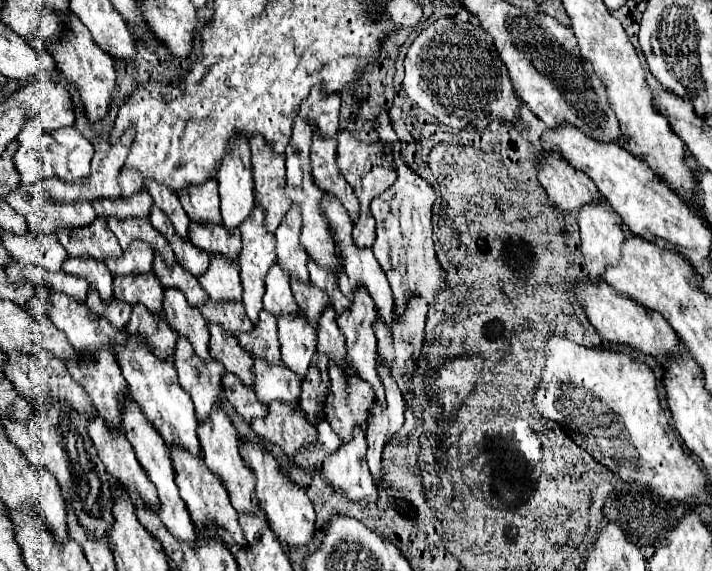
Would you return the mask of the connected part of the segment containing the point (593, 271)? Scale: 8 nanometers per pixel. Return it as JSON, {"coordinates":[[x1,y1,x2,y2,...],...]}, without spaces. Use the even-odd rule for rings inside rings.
{"coordinates":[[603,203,587,205,579,213,581,231,581,253,585,257,585,267,593,283,601,283,601,273,617,265,621,259,621,245,625,241,625,231,619,219]]}

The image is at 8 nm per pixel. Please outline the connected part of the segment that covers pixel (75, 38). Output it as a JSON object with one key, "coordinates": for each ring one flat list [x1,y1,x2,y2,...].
{"coordinates":[[77,17,71,19,71,29,73,29,71,35,65,37,65,39,59,39,59,41,53,41,53,43,35,39,35,41,31,41,31,45,37,51,47,51,53,57,59,71,77,89,77,93,81,97,81,103,83,103,83,109,85,109,87,125,95,127,103,117,107,117,109,105,111,105,111,95,113,95,113,91,117,87,115,61,105,51,101,51,97,47,97,43,91,39,89,29]]}

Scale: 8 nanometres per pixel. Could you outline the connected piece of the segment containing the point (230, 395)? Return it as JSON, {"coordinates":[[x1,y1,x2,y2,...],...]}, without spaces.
{"coordinates":[[225,373,223,377,223,385,225,385,225,397,231,403,231,407,243,417,245,423,251,423,257,417,265,417,267,407,261,405,261,401,257,399,255,391,251,387,245,387,235,375]]}

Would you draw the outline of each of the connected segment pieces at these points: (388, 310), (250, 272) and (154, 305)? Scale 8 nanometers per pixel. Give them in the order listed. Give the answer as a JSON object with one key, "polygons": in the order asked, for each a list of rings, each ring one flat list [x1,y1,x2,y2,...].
{"polygons":[[[323,195,321,199,321,209,325,211,325,215,329,217,329,225,331,225,331,231,333,231,333,241,335,241,335,249,337,249,337,255,339,255,339,261,341,261,341,267,337,271,337,283,339,283,339,289,343,291,345,297,349,297,349,301,353,301,353,293,357,289,367,289,371,299,375,301,375,309,377,309,377,315,379,319,391,327,393,325,393,293,389,289,389,281,385,277,385,271,381,269,381,265,377,265,377,259,373,257,373,251,371,249,361,249,361,247,355,247,353,241,351,241,351,229,353,229,353,221,349,219,347,211,341,207,341,203,335,199,335,197,329,197,329,195]],[[255,205,253,213,239,225,241,231,241,239,243,239,243,251,239,255,239,269,241,269,241,283,243,283,243,305,247,311,247,317,251,319,251,323,257,323,259,311,263,309,263,293,265,293,265,277,269,273,269,269,277,263,275,257,275,241,273,235,265,231,263,227,263,211,259,205]],[[153,273,149,275,133,275,133,277,115,277,113,279,113,293,115,299,123,299,129,305,145,305,153,315,161,315,163,313,163,289,157,283,157,277,153,277]]]}

